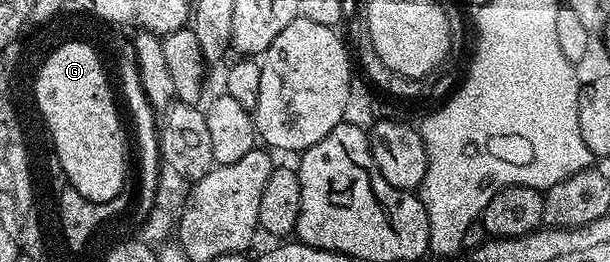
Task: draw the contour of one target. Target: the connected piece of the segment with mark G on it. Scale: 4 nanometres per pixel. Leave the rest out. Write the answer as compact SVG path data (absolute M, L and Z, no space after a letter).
M75 39L64 44L67 45L58 45L46 54L34 79L34 97L47 120L54 150L72 187L84 199L105 203L127 188L126 133L98 49Z

